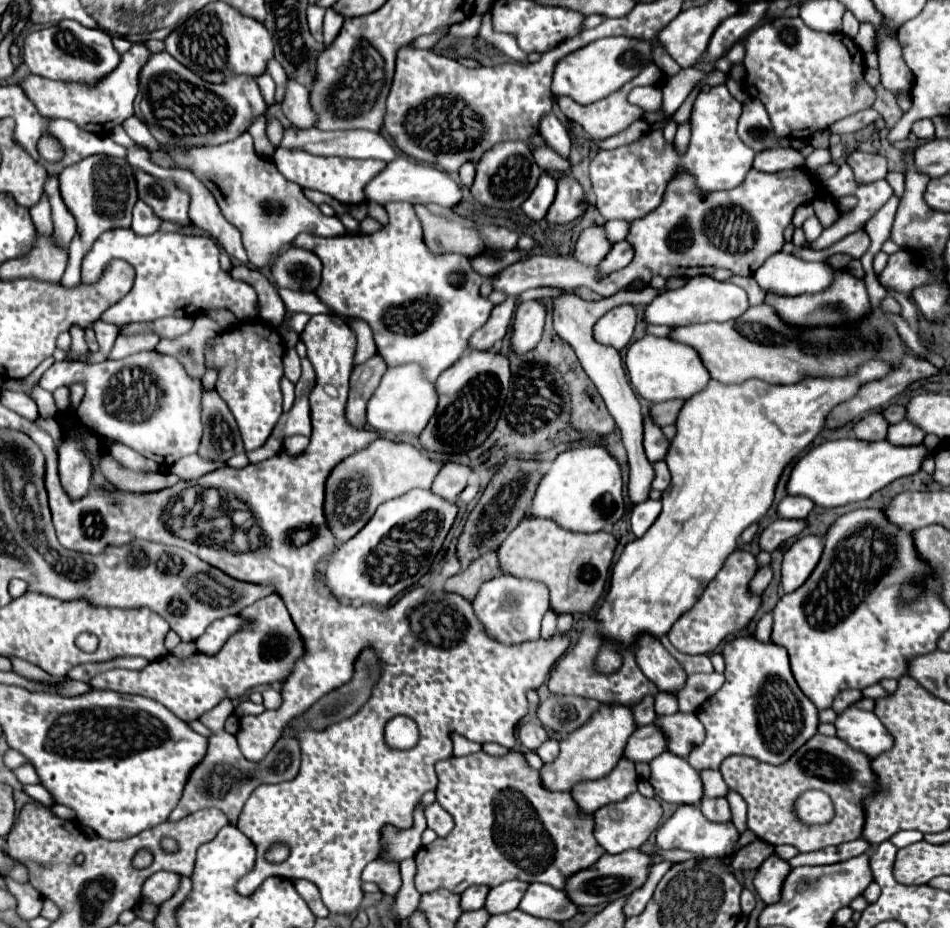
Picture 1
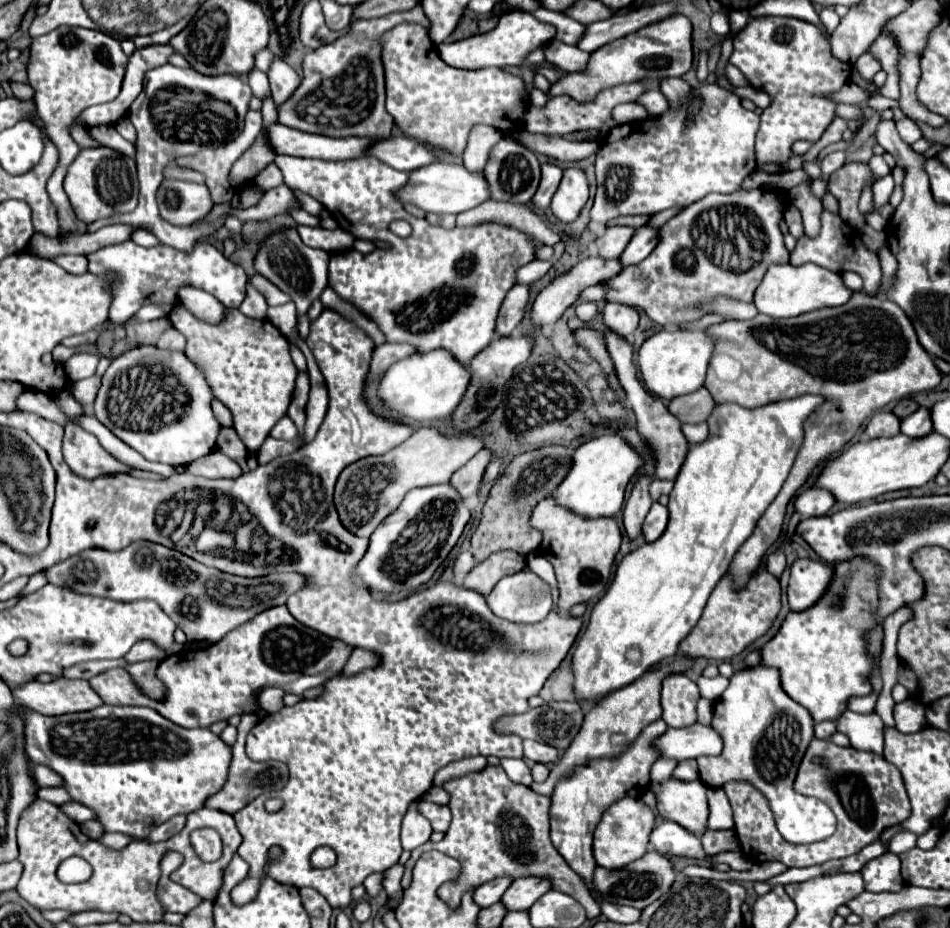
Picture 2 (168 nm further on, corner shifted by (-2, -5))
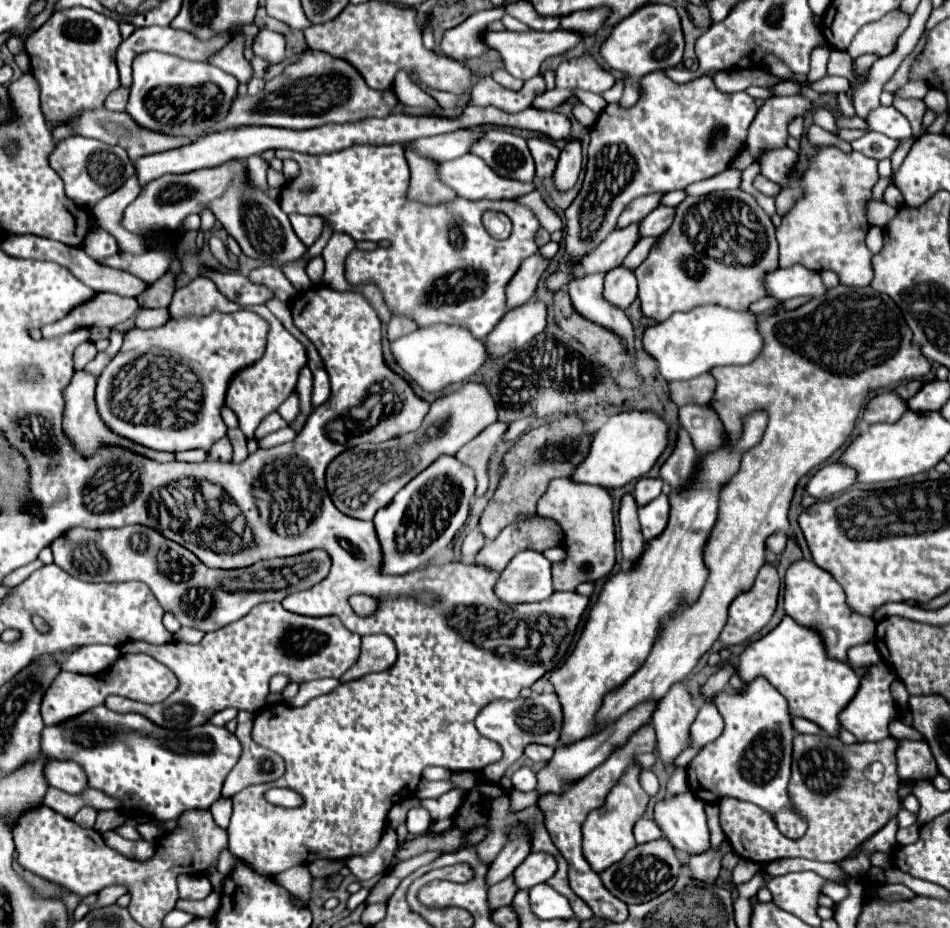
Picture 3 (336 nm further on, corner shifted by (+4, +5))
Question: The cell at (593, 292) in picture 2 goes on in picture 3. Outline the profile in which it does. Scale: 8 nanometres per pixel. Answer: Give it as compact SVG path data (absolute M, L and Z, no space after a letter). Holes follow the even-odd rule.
M644 237L637 245L630 251L628 256L624 259L622 265L628 269L635 269L648 256L651 247L656 242L655 237Z

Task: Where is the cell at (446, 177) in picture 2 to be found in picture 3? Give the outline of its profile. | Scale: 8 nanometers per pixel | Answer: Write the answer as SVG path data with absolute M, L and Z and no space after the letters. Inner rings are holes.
M467 153L459 159L453 161L445 161L439 165L439 177L443 183L447 183L449 187L455 189L455 193L463 199L469 201L479 201L479 199L519 199L531 191L535 191L535 183L529 181L511 181L507 177L499 177L497 173L493 173L493 169L489 169L489 165L485 165L485 161L481 161L477 155Z

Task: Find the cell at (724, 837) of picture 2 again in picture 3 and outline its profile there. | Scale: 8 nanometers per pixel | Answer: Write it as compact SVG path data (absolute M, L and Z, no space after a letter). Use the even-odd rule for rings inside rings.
M727 841L721 843L721 851L713 851L709 849L707 853L701 853L701 855L695 855L689 859L687 867L691 869L691 877L695 881L701 881L701 883L709 883L713 885L717 875L719 875L719 869L721 869L721 857L731 851L731 845Z

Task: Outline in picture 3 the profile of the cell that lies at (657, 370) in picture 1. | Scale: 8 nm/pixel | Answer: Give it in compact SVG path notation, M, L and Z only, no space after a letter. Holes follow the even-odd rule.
M701 305L685 313L673 313L667 321L649 327L643 335L645 351L657 359L659 371L667 381L685 381L709 373L717 363L743 365L759 357L763 337L757 327L757 315L751 311L733 311L719 305Z

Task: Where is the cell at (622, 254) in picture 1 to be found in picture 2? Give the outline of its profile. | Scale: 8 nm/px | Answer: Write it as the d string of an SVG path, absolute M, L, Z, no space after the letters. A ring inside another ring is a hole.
M651 227L637 229L633 239L629 241L629 245L625 247L623 255L619 257L621 267L631 267L631 265L643 261L653 251L655 245L657 245L657 229L651 229Z

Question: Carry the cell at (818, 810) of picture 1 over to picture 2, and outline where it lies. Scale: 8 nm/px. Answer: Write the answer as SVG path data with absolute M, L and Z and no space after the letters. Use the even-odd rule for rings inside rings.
M745 667L733 673L729 687L713 703L711 727L723 739L723 751L717 757L699 757L699 779L707 787L719 787L731 779L747 779L769 799L779 833L789 843L815 843L831 837L835 831L835 813L827 803L793 791L799 763L813 741L815 721L811 713L795 703L781 687L779 669Z

